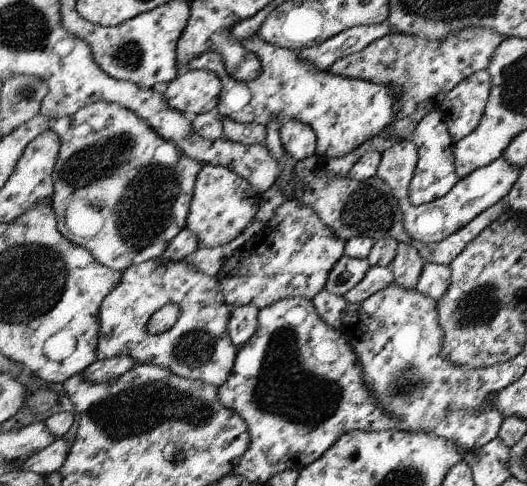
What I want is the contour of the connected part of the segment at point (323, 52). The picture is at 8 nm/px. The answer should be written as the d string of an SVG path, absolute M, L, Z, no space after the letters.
M390 19L373 25L355 26L318 46L307 47L298 54L306 61L307 67L329 70L338 59L365 49L391 31Z

